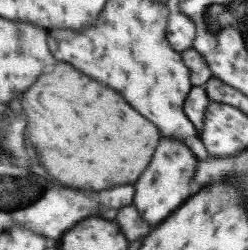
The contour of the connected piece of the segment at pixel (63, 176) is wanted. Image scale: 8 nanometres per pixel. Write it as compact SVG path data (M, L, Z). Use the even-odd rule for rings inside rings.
M56 63L50 73L40 75L20 105L28 113L26 135L42 167L66 187L100 191L134 183L160 139L158 129L128 107L120 93L84 77L68 63Z

